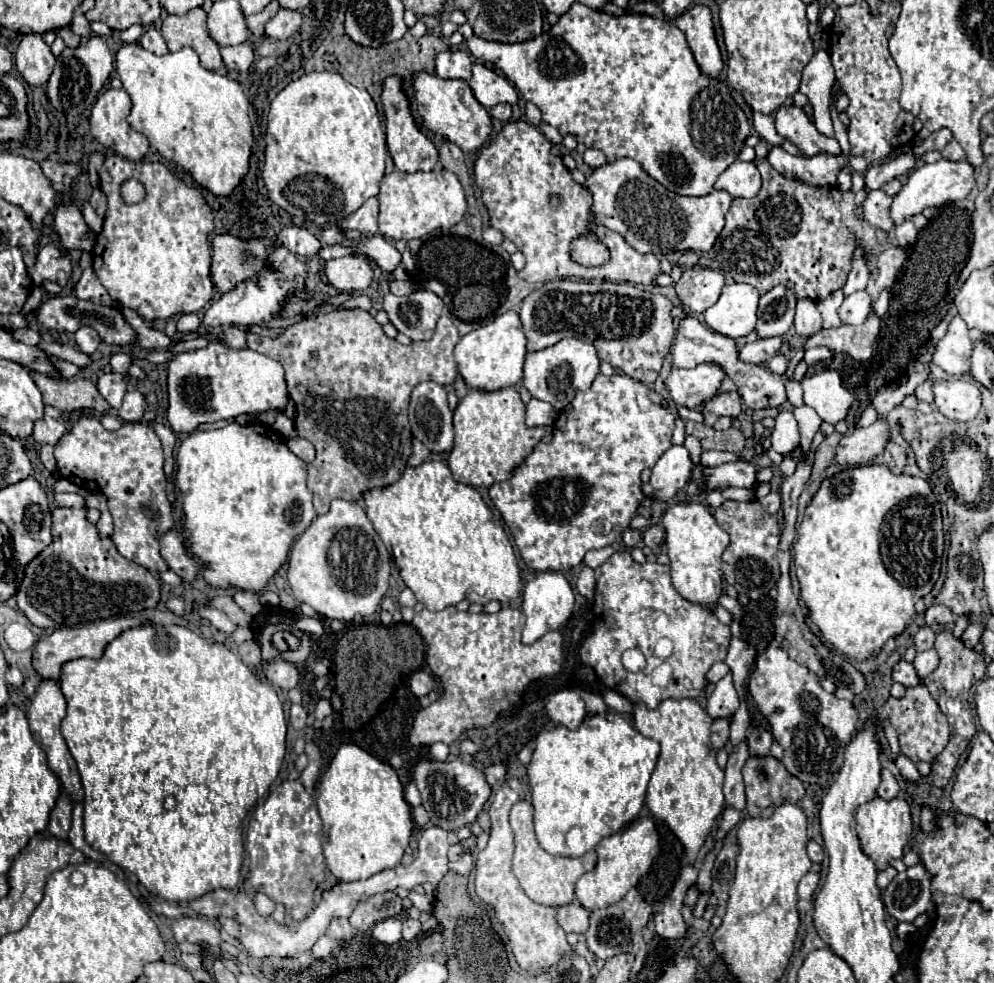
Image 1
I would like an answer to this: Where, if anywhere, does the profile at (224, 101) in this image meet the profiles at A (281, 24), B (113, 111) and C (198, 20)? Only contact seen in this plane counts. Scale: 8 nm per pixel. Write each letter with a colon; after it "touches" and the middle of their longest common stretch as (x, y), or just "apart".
A: apart
B: touches (129, 123)
C: touches (198, 57)

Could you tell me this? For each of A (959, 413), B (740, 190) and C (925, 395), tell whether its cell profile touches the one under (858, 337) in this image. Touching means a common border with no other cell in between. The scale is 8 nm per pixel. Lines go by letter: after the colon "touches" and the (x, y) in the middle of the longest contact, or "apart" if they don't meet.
A: apart
B: apart
C: apart

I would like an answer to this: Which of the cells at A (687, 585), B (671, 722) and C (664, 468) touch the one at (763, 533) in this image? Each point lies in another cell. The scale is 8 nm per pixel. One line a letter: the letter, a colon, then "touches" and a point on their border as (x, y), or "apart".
A: touches (727, 535)
B: apart
C: apart

